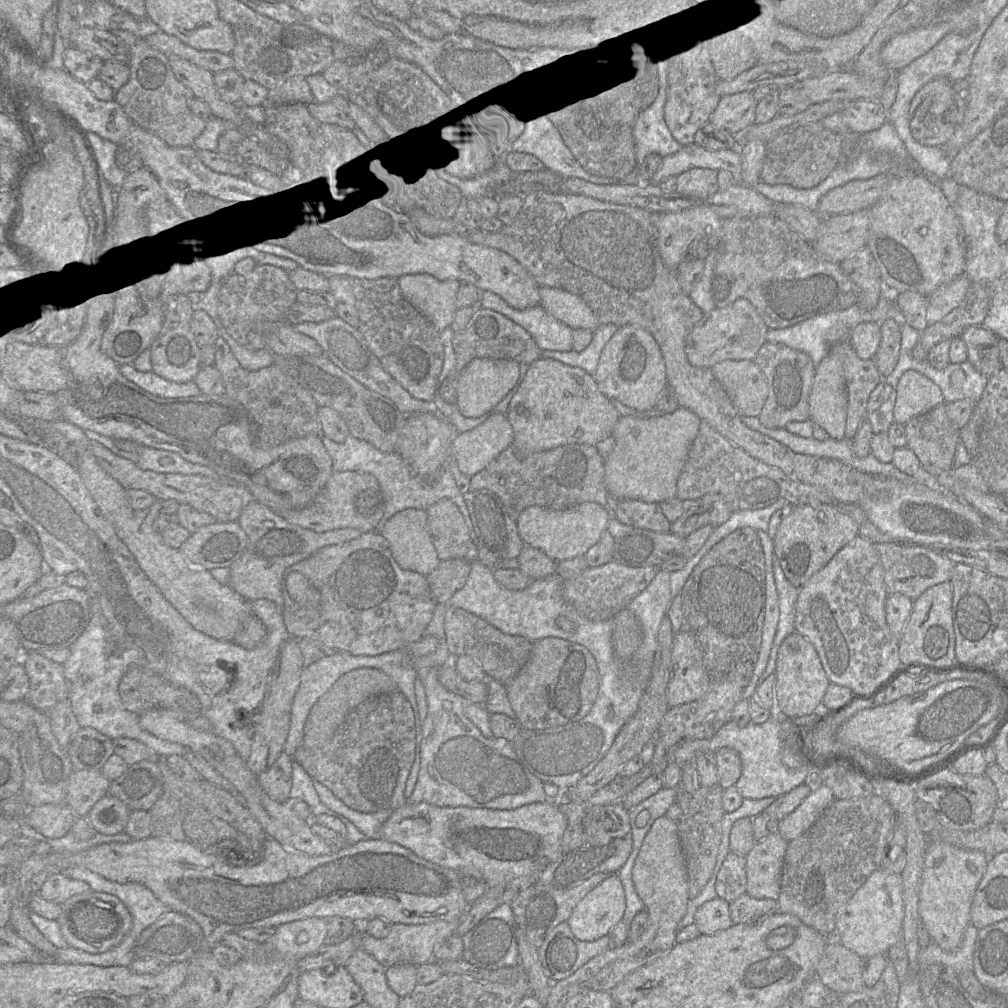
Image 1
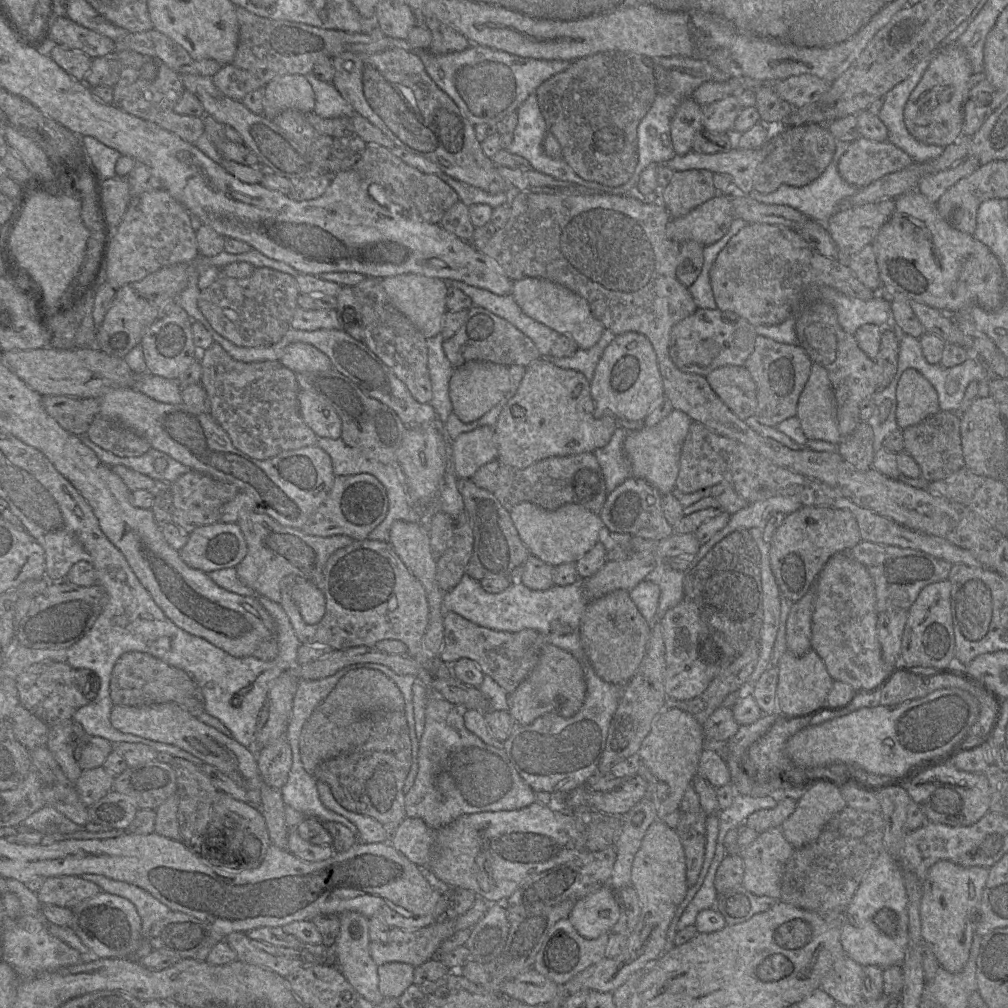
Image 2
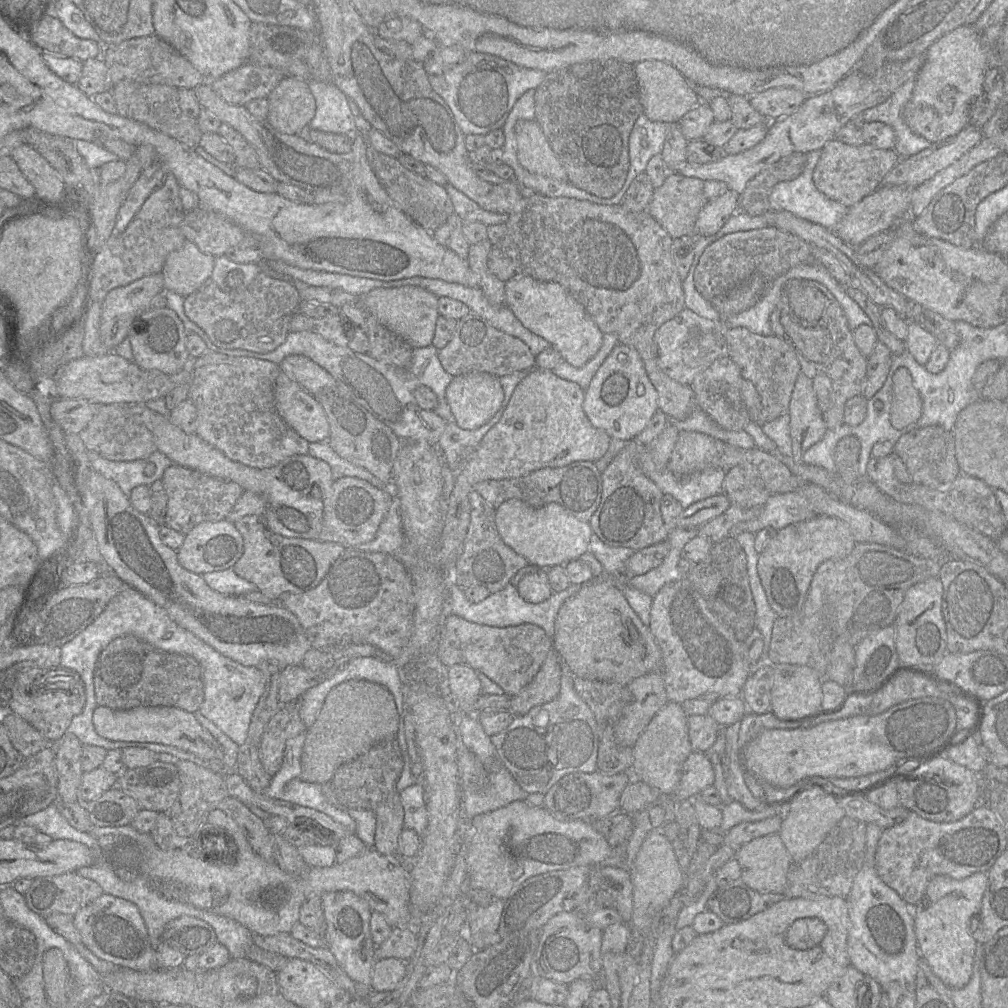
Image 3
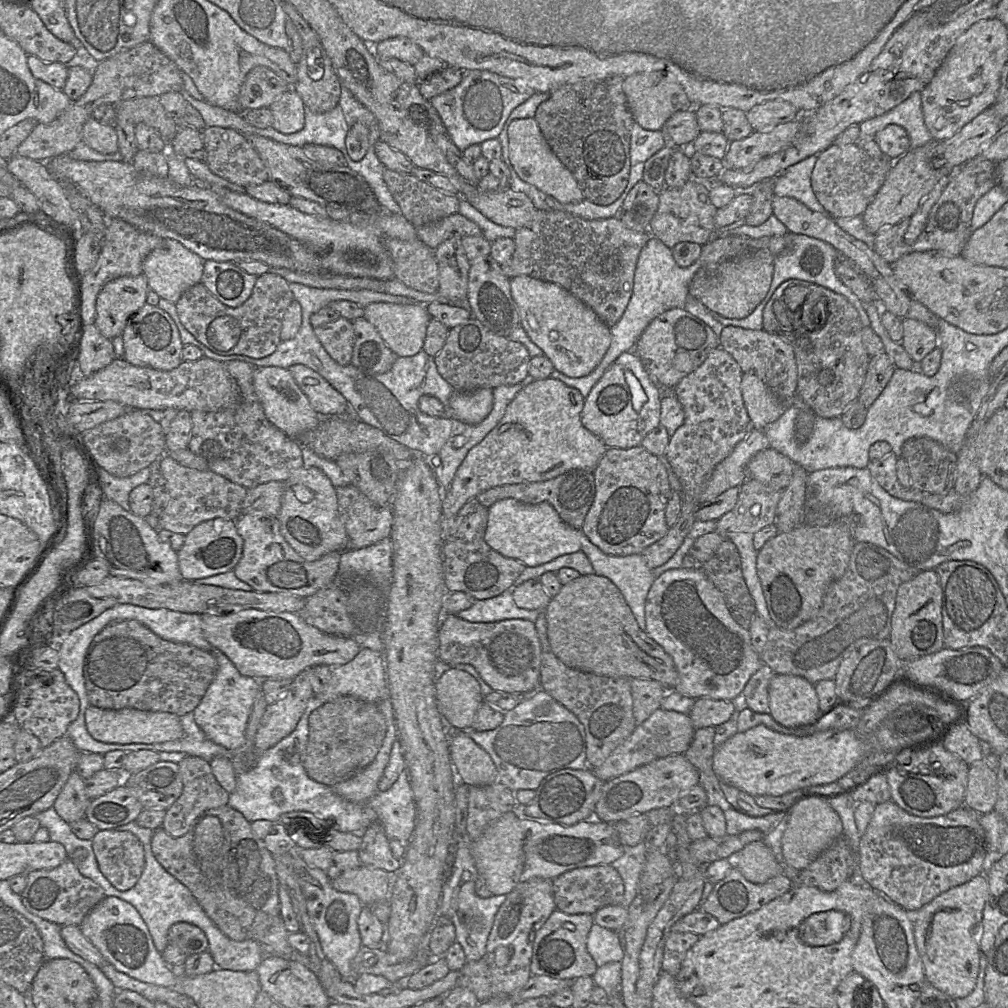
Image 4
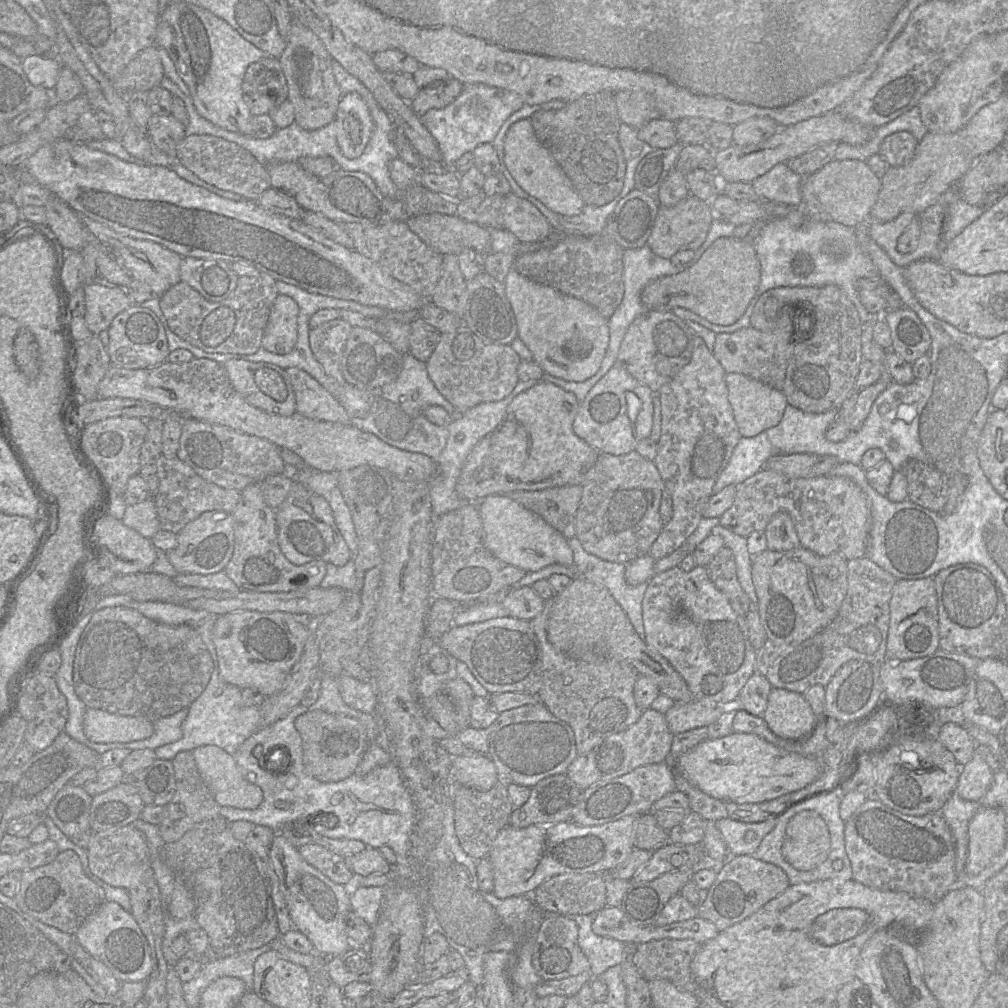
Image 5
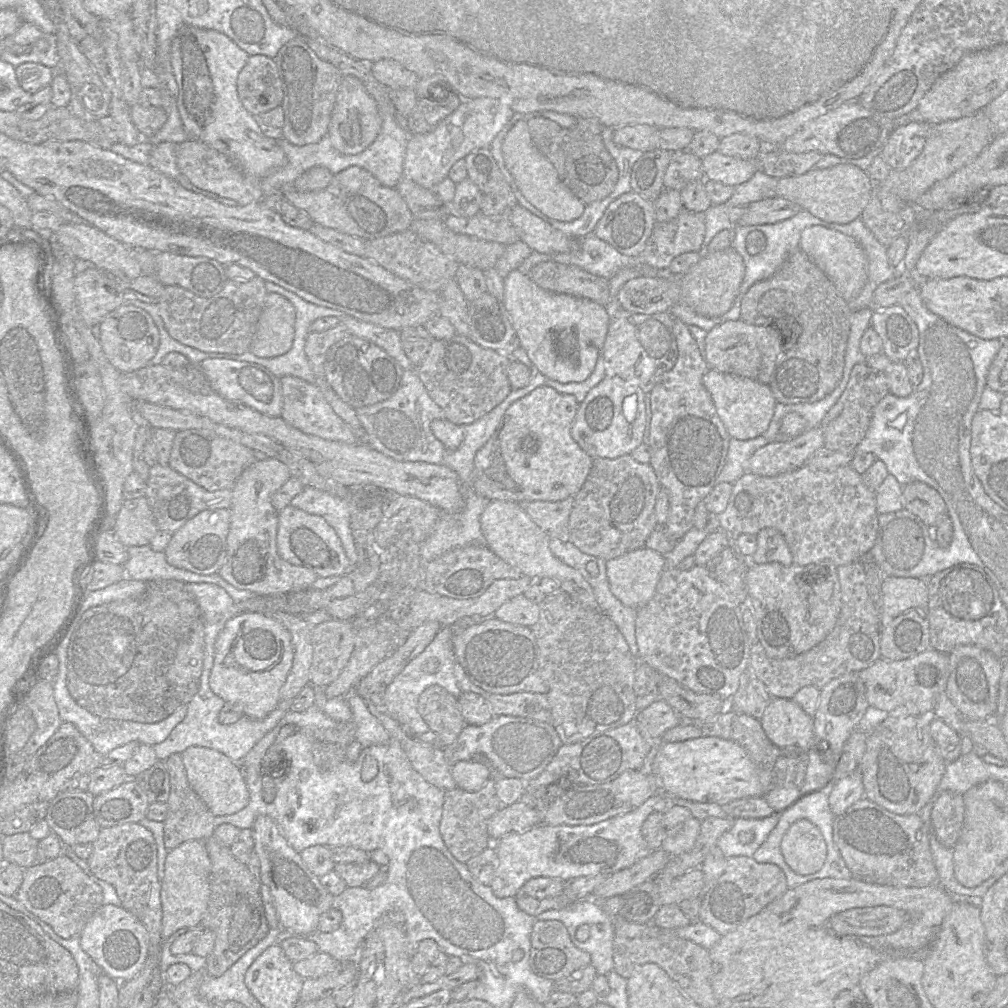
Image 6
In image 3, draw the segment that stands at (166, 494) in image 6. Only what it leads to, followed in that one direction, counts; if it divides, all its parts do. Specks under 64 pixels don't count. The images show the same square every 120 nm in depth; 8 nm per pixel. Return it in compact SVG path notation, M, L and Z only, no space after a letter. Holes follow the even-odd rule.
M174 463L164 471L162 482L168 498L165 525L183 535L202 522L224 520L244 492L243 488L233 481L216 478Z

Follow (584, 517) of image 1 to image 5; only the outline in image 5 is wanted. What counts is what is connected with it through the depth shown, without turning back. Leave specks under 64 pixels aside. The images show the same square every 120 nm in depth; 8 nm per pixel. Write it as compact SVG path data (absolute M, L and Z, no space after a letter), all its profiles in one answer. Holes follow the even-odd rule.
M492 495L478 503L482 520L483 544L501 561L528 572L539 571L552 564L574 567L573 552L560 532L539 515L526 509L507 495Z

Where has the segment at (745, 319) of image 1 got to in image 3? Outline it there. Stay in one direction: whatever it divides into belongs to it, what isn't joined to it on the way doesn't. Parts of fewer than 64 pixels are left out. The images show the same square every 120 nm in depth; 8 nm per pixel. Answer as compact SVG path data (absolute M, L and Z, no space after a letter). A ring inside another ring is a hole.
M685 308L655 332L654 342L657 348L658 367L671 379L690 385L694 378L714 361L728 357L727 330L724 319L712 321Z

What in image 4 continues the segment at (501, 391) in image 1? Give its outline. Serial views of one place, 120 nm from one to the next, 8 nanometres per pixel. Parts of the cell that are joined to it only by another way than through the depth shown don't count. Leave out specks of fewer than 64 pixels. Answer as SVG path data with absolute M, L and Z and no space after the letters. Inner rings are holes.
M480 388L472 392L453 391L449 404L453 418L469 425L479 424L493 408L493 389Z

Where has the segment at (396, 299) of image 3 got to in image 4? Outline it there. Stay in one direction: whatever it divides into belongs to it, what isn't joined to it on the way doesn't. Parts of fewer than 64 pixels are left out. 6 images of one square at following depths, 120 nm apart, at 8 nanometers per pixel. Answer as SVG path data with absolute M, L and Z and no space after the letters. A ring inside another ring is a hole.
M371 303L363 308L363 317L375 327L385 344L395 355L408 357L417 354L423 348L427 326L431 319L426 305L419 303Z

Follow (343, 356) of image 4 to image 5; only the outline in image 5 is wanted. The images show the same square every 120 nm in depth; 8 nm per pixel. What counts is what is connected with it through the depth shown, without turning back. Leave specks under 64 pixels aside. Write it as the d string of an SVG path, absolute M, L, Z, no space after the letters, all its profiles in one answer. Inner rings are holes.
M344 319L328 321L309 332L309 344L325 373L336 382L346 384L340 369L341 357L352 326Z

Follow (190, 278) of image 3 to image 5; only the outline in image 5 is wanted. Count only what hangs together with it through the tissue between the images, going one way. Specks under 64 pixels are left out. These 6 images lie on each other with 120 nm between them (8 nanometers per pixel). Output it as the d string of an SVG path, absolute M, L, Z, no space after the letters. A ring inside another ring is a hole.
M83 214L77 215L90 234L111 249L114 256L121 261L122 265L129 271L132 278L148 284L158 298L170 287L180 282L180 264L182 257L179 254L158 243L149 240L135 239L116 233L109 227L98 223Z

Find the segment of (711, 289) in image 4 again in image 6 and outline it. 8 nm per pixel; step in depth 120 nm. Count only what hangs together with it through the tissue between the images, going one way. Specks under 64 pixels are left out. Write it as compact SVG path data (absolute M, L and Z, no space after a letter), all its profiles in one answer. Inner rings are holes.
M730 246L715 253L702 253L700 260L684 274L631 279L619 290L618 300L623 310L632 313L663 313L676 304L684 304L702 316L719 317L733 306L744 276L743 258Z

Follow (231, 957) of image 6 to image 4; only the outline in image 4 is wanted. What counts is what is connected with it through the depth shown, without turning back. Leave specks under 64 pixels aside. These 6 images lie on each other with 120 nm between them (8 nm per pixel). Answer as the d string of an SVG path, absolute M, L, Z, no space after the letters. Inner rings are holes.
M229 805L209 809L204 816L219 818L223 828L223 845L221 850L221 875L217 885L210 885L209 879L203 874L200 861L193 848L195 827L184 836L174 838L163 828L154 831L151 848L156 860L163 868L185 885L198 904L214 924L230 939L235 941L256 940L261 944L261 939L266 935L274 916L280 915L278 877L275 872L274 856L266 848L263 839L258 838L251 828L251 823L239 811Z

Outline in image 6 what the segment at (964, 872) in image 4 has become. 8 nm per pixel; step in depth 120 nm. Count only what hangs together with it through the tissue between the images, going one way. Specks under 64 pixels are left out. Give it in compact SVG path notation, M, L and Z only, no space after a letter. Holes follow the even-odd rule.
M862 798L844 813L835 816L833 840L854 879L906 888L938 885L928 828L918 814L894 814L873 801Z

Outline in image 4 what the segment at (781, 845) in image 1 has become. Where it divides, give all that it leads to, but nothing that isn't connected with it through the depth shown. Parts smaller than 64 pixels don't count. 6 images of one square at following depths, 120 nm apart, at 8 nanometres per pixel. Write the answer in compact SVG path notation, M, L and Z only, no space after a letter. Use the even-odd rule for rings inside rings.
M763 840L747 844L729 858L733 859L734 866L745 879L752 883L763 884L773 877L784 875L782 866Z

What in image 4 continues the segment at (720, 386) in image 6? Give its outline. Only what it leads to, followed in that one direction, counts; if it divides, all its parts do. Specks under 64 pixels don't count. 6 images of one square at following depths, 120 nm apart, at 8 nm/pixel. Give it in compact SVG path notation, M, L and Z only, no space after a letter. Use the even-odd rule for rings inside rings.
M754 374L743 375L741 391L752 429L763 430L778 420L787 408L787 404Z

